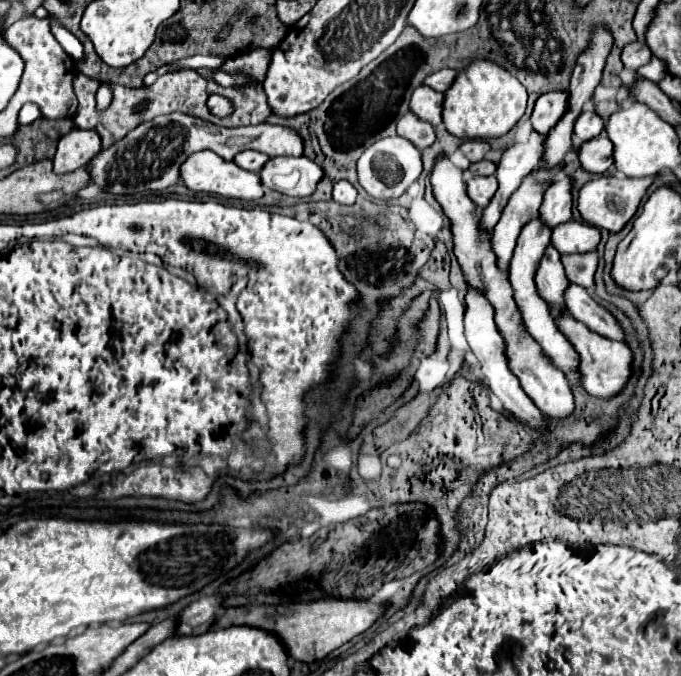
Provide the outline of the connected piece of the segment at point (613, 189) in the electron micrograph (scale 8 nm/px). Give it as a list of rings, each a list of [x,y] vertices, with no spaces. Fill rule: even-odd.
[[[601,176],[601,178],[589,180],[579,190],[577,208],[587,224],[605,228],[609,232],[619,232],[637,212],[641,198],[651,182],[653,182],[653,178],[619,178],[619,176]]]

